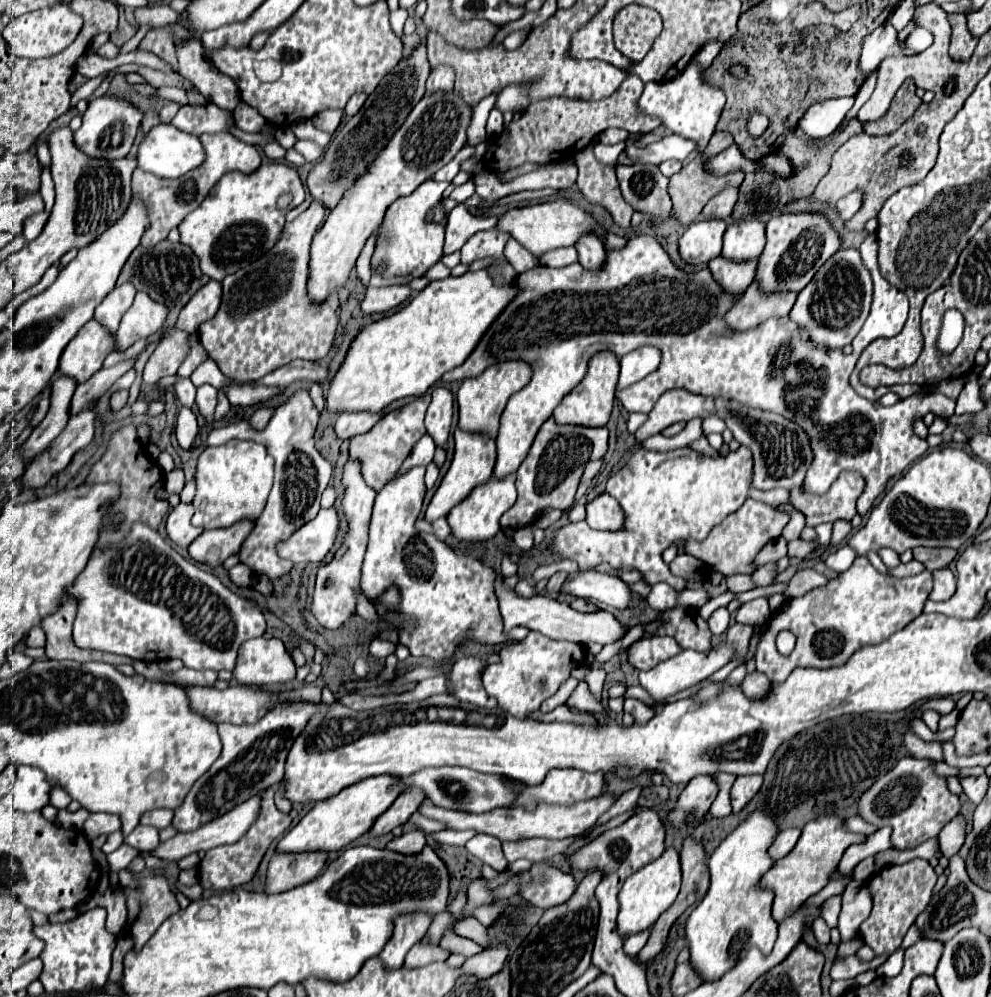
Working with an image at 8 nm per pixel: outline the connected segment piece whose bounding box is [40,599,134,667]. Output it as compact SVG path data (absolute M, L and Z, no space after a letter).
M66 599L66 603L52 615L42 619L42 631L46 633L46 657L48 659L70 659L70 661L102 661L110 665L122 665L122 663L134 663L132 659L120 657L120 655L110 655L110 653L98 653L98 651L82 651L74 647L72 641L72 619L76 615L76 603L74 599Z

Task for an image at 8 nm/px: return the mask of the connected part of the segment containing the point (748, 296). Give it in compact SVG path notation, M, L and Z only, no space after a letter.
M752 281L744 297L726 315L726 321L730 321L730 327L734 329L742 329L742 331L752 329L758 323L764 323L768 317L788 315L796 297L798 293L792 293L792 291L762 293L758 289L758 281Z

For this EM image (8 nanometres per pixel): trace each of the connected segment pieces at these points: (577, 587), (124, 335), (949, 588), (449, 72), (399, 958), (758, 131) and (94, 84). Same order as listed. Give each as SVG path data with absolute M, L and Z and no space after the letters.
M580 571L564 587L562 593L582 599L594 599L618 609L626 609L630 603L630 589L624 581L608 573Z
M136 293L136 299L132 307L124 313L114 339L116 339L116 351L126 351L130 345L134 345L140 339L148 339L156 331L162 329L166 321L166 307L160 303L154 303L146 293Z
M950 569L934 571L934 589L930 599L932 601L948 601L956 591L956 577Z
M440 63L440 65L432 67L428 83L426 83L426 93L438 91L438 89L446 91L446 89L452 89L452 87L454 87L454 69L452 69L452 65Z
M414 911L414 913L404 913L394 919L394 931L388 943L384 945L380 957L386 967L398 969L404 965L404 957L410 951L414 943L418 943L424 933L428 931L432 923L432 915L428 911Z
M754 114L750 117L747 130L751 137L759 138L769 125L769 119L763 114Z
M109 73L100 75L96 78L88 80L85 84L81 85L76 93L72 95L72 105L70 105L70 111L76 107L78 101L81 99L87 99L105 80Z

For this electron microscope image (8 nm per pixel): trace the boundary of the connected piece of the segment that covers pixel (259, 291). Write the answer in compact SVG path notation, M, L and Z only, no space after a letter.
M312 203L292 223L286 223L282 239L266 255L222 281L222 305L214 319L200 325L198 339L228 379L252 383L296 359L318 361L334 345L338 293L330 293L322 303L312 303L306 293L310 243L324 215L324 205Z

